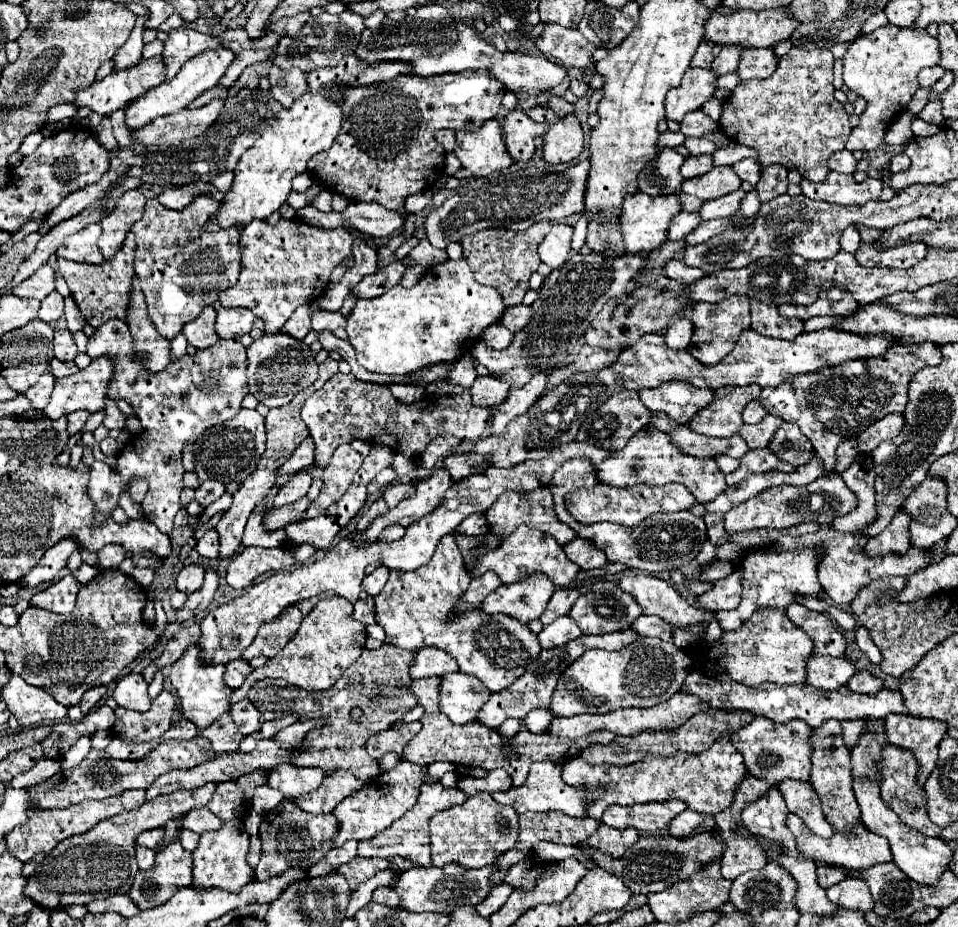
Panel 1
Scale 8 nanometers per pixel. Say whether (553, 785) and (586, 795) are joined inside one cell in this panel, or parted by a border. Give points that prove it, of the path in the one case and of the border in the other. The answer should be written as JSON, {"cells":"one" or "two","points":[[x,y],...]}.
{"cells":"one","points":[[559,797]]}

